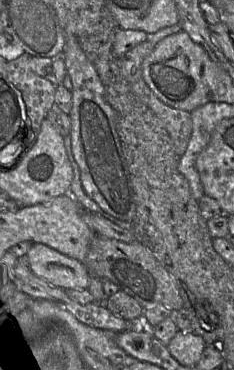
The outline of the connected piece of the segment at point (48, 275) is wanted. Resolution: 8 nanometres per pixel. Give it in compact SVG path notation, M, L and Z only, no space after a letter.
M31 244L24 260L35 276L55 287L64 290L89 287L90 274L82 262L44 244Z

